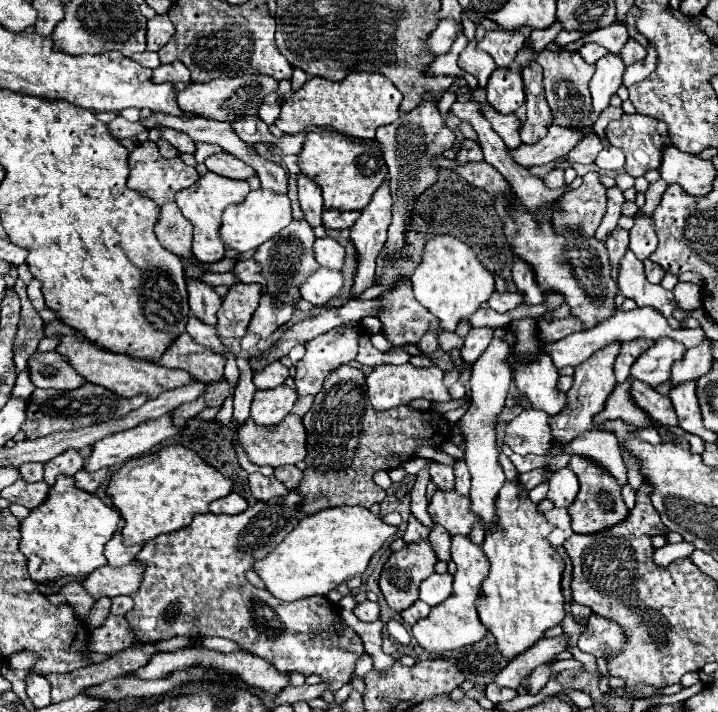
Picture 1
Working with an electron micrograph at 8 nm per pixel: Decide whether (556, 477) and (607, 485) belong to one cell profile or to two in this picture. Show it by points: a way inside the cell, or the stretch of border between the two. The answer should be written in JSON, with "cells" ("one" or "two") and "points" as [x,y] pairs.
{"cells":"two","points":[[568,467],[577,475],[580,484],[580,490],[577,494],[576,500],[573,502],[573,504],[571,504],[571,506],[569,506],[568,509]]}

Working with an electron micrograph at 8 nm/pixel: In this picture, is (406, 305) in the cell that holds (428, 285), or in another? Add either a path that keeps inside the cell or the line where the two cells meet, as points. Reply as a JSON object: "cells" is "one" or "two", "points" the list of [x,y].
{"cells":"two","points":[[411,278],[415,300],[421,306],[427,308],[437,318],[439,323],[437,331],[428,331],[417,342],[417,345]]}

